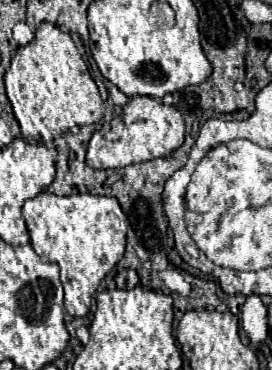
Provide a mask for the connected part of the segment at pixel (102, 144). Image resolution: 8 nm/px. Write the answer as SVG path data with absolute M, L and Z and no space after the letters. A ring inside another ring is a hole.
M132 96L122 114L106 122L90 138L86 164L90 168L120 168L148 162L178 150L184 144L184 118L174 106L166 106L150 96Z

